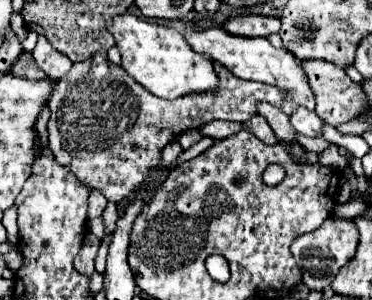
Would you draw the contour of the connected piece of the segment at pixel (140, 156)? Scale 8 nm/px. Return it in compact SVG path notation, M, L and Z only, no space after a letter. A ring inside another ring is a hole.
M101 50L87 60L73 64L73 68L57 82L49 98L49 148L61 166L65 166L87 188L99 190L107 202L119 204L123 200L131 200L145 186L147 172L161 166L163 148L181 132L201 128L213 120L249 122L253 116L257 116L259 102L269 102L275 106L281 106L283 102L283 94L279 94L275 86L263 86L263 82L247 82L235 78L219 64L215 64L215 74L219 78L219 94L187 94L183 98L163 100L147 94L147 90L143 90L143 86L139 86L139 82L135 82L121 66L111 64L107 60L107 52Z

